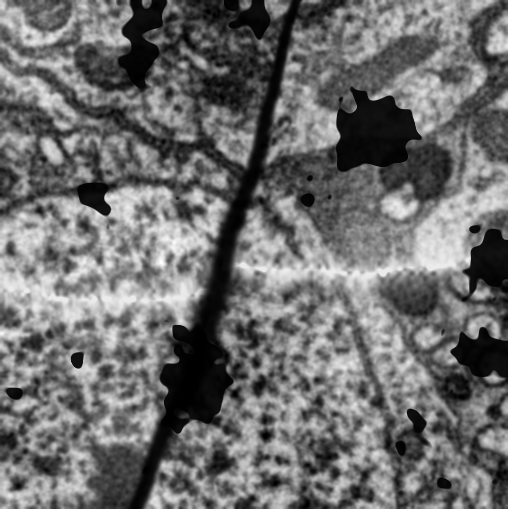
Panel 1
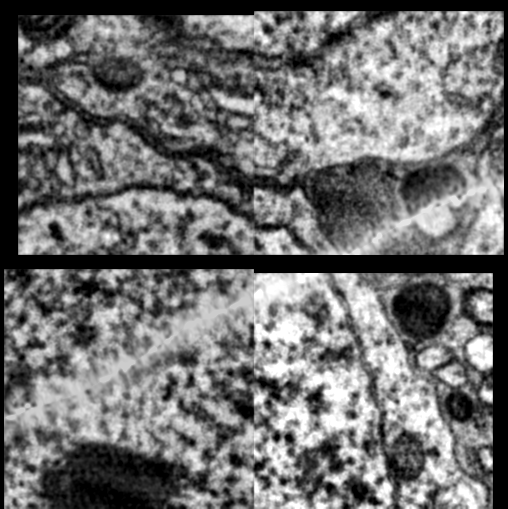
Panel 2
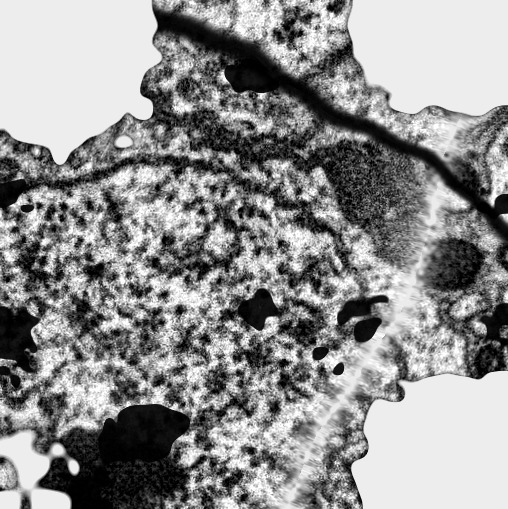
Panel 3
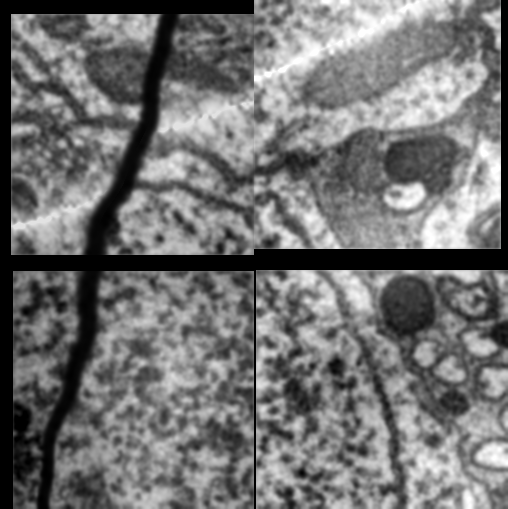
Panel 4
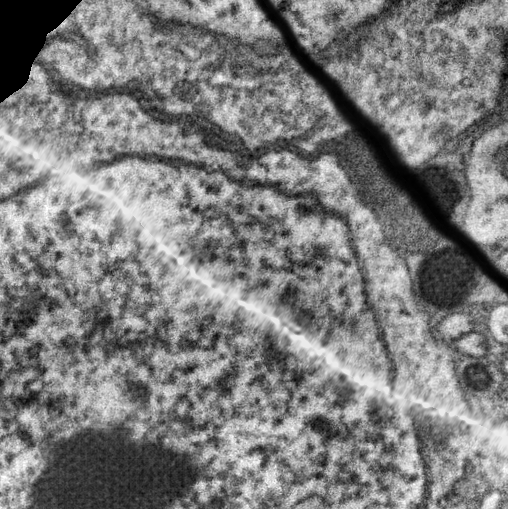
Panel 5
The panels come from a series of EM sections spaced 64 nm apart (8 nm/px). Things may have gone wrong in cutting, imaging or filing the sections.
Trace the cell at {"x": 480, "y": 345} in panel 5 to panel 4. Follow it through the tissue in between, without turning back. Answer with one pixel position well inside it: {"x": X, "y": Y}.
{"x": 451, "y": 370}

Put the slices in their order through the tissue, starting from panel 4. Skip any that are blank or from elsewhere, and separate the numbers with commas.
4, 1, 2, 3, 5

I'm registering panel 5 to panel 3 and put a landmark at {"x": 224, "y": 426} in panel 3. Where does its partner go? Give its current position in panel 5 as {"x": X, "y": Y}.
{"x": 235, "y": 426}

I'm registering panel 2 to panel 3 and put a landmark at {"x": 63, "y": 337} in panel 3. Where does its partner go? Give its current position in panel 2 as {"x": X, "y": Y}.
{"x": 56, "y": 355}

